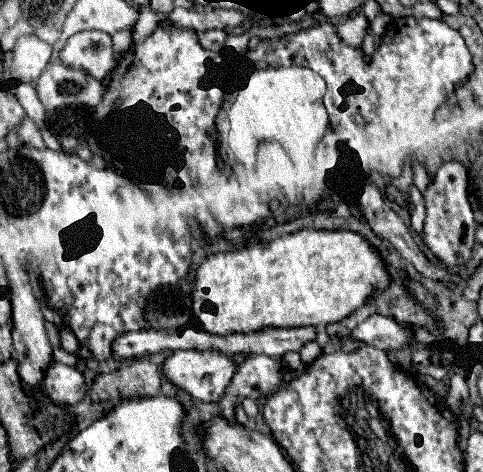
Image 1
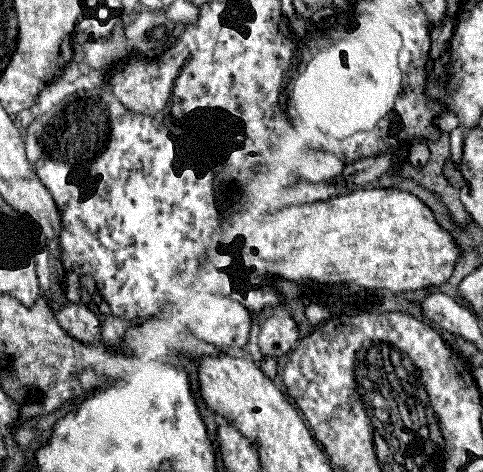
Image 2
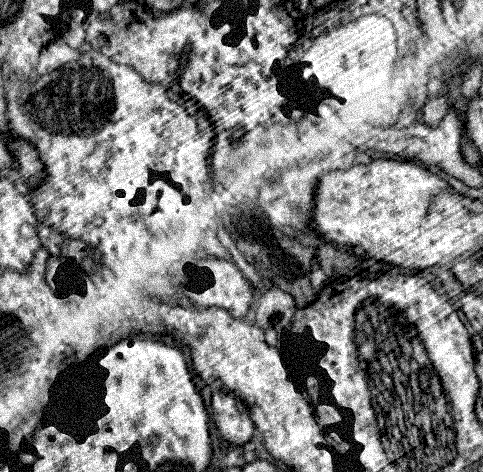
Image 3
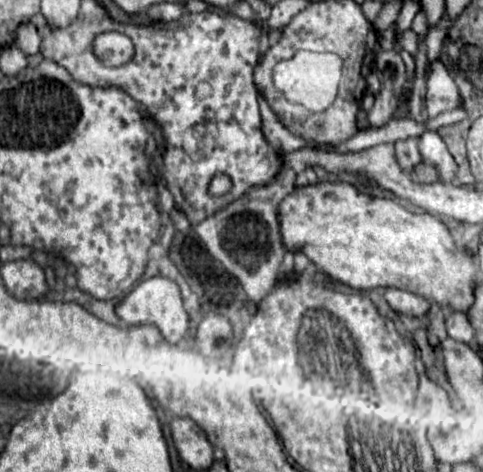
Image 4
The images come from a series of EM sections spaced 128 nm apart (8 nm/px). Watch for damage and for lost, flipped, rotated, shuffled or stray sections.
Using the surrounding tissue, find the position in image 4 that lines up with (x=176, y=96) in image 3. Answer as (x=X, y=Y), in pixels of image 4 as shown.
(x=138, y=108)

